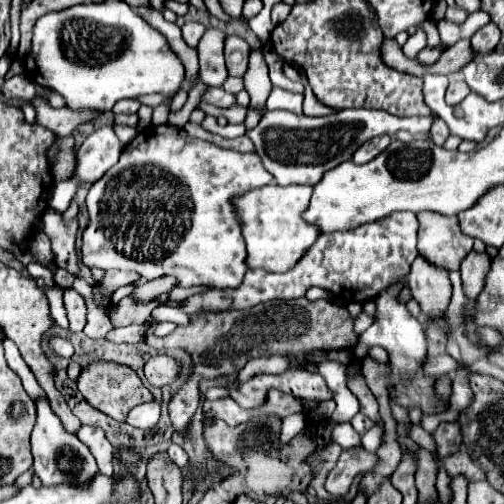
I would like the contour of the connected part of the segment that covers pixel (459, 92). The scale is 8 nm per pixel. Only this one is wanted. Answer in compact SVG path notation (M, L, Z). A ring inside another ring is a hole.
M455 75L447 87L447 95L445 95L445 101L449 105L457 105L459 101L463 101L467 95L471 93L471 89L467 87L467 83L463 79L459 79L459 75Z

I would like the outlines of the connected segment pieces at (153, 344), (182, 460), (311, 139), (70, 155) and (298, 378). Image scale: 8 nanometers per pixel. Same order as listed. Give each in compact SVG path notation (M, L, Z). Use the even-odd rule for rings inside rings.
M305 297L293 299L293 301L267 301L261 305L255 305L253 309L241 309L241 311L199 311L197 315L189 317L187 327L177 327L173 333L166 337L145 336L145 344L156 351L166 348L185 349L191 353L195 363L195 373L177 389L173 399L169 401L169 417L173 423L175 433L183 435L193 415L199 407L199 383L201 379L207 379L205 373L237 373L245 367L245 363L253 357L269 357L269 355L285 355L291 353L299 359L303 359L303 351L311 349L347 349L357 343L357 333L353 331L353 319L349 311L341 305L335 305L327 299L307 301Z
M173 443L173 445L169 447L169 455L173 457L173 461L177 463L177 467L179 467L179 469L183 469L183 467L187 465L187 461L189 461L189 457L187 457L185 449L183 449L181 445L177 445L177 443Z
M277 109L277 111L265 111L259 125L255 129L247 131L247 137L255 143L255 153L261 157L265 169L275 177L277 185L287 187L287 185L315 185L321 181L321 177L351 159L351 155L355 153L357 147L361 147L365 141L377 137L377 135L385 135L391 133L391 137L399 131L405 129L409 133L429 133L429 127L433 123L433 115L431 117L395 117L391 113L385 111L373 111L373 109L343 109L339 113L327 115L327 117L307 117L307 115L295 115L291 111L285 109Z
M65 137L59 141L59 151L55 155L55 165L53 165L53 175L55 181L65 181L73 175L75 169L75 139Z
M298 370L279 374L279 390L309 400L323 401L333 397L332 391L317 371L309 373Z

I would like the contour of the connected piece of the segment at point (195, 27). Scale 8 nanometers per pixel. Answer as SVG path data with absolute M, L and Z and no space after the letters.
M189 21L189 23L183 25L181 31L183 31L183 41L185 41L187 45L191 45L191 47L197 47L201 35L205 33L205 27L203 27L201 23L193 23L193 21Z

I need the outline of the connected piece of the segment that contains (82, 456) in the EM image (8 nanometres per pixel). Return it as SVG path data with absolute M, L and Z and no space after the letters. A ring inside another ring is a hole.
M47 401L37 403L37 425L31 435L31 453L33 453L33 473L41 479L43 485L55 485L57 481L89 481L97 471L95 457L91 455L89 447L81 443L73 433L65 431L59 417L51 411Z

